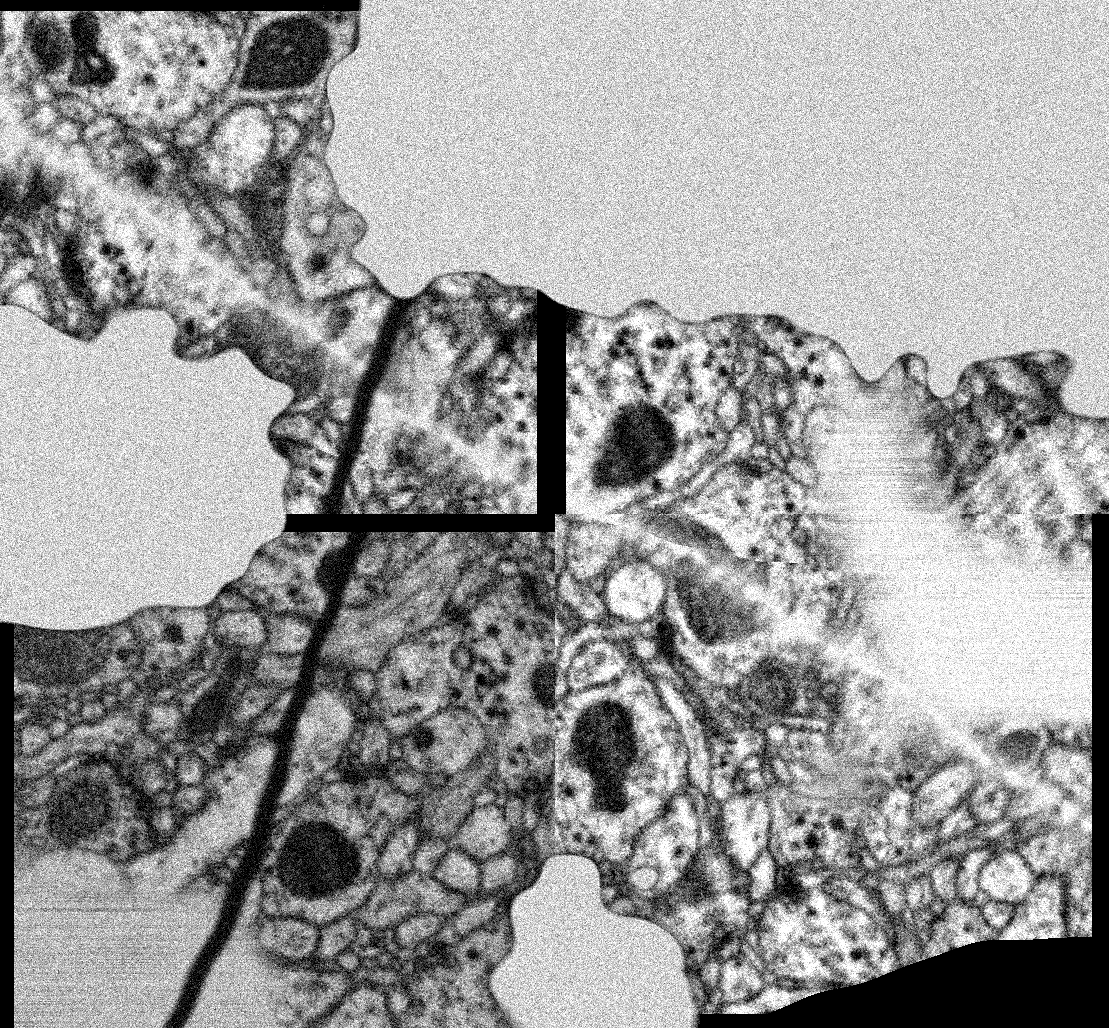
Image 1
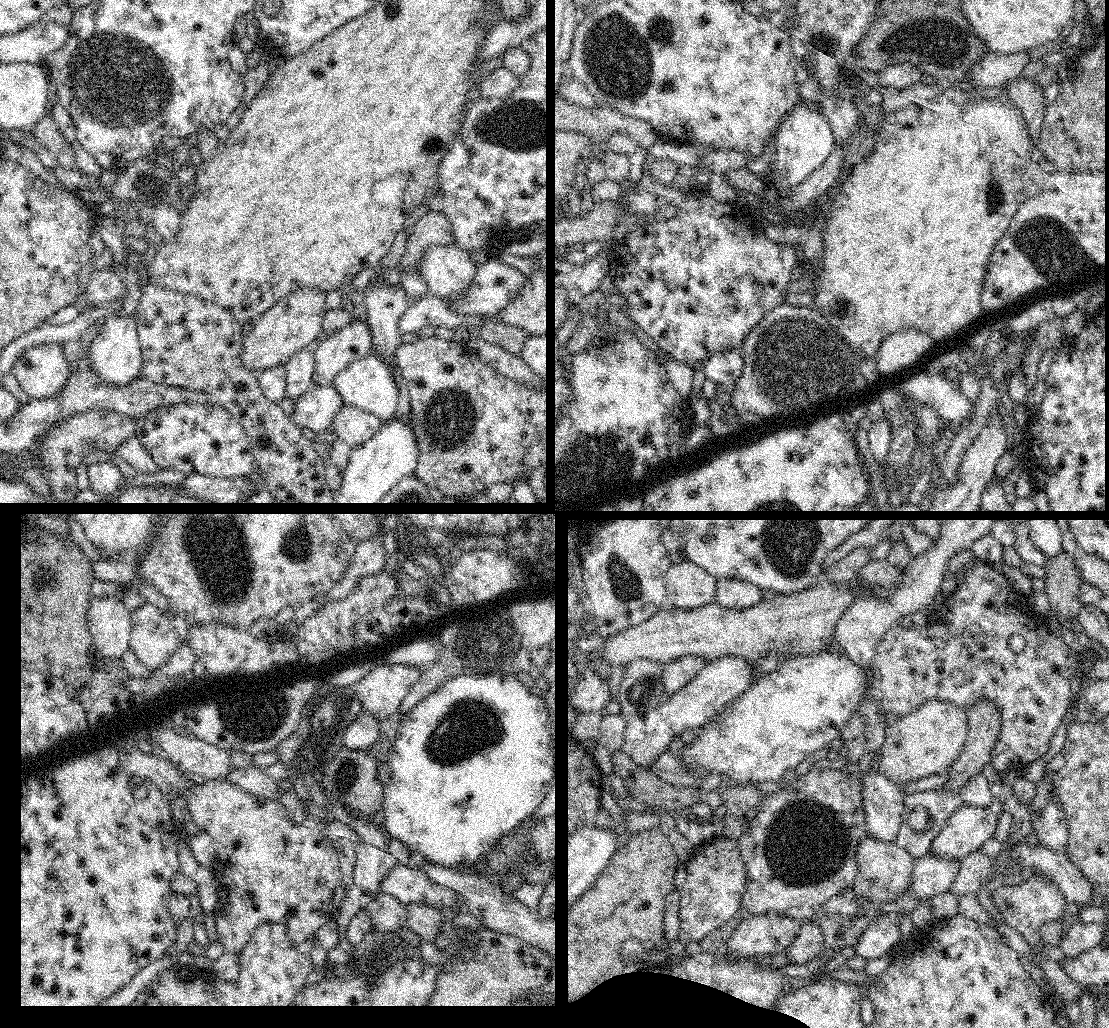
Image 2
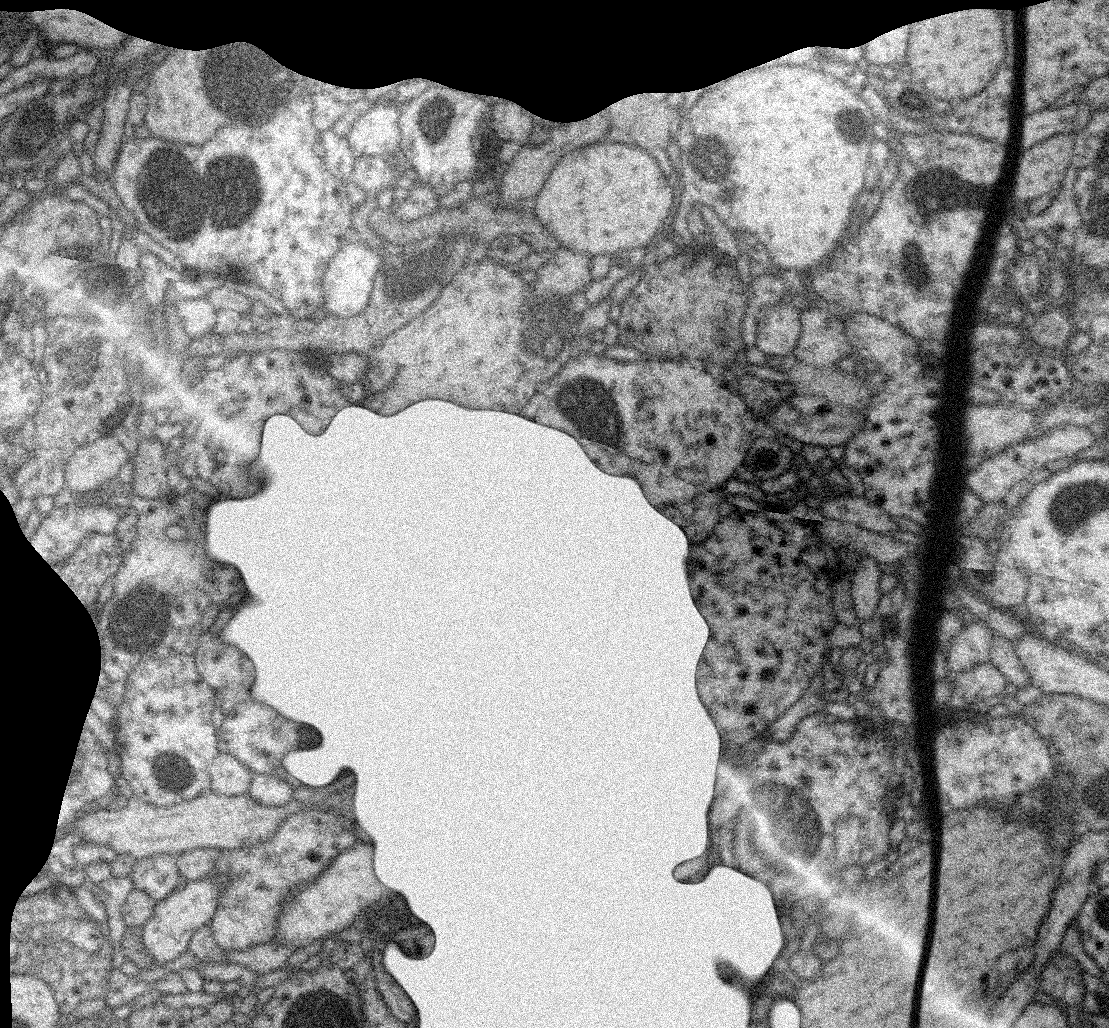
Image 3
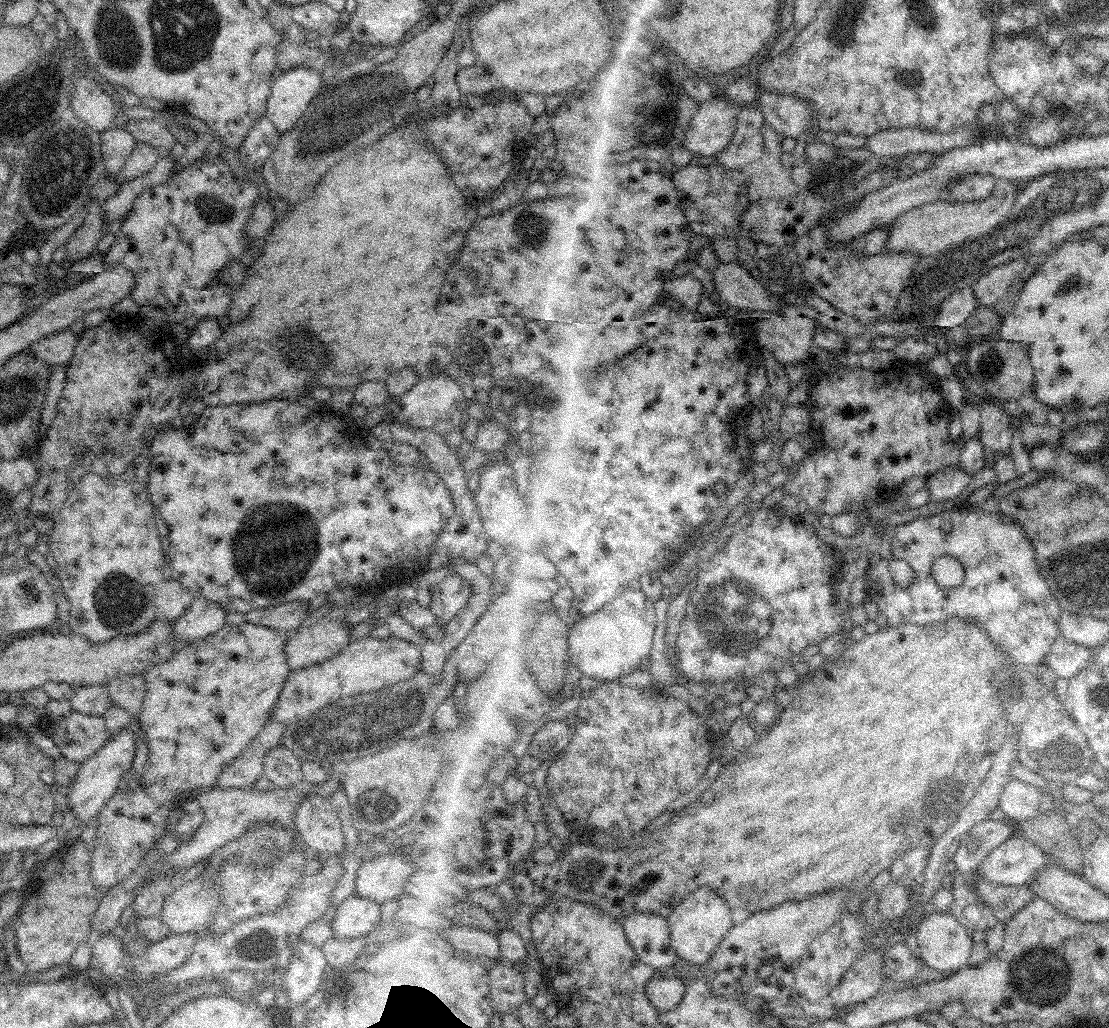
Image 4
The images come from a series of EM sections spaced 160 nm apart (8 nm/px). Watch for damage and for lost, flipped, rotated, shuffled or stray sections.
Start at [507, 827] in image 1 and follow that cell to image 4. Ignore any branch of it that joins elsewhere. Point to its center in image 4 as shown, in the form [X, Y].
[380, 879]

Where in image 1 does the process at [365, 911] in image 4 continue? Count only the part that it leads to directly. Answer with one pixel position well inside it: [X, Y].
[457, 871]

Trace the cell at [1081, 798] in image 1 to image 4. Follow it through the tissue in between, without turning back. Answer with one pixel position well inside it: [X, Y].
[1019, 801]

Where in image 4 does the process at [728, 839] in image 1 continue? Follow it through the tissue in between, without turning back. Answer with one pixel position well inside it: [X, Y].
[700, 924]

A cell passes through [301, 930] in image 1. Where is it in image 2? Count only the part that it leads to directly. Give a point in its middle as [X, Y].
[775, 933]

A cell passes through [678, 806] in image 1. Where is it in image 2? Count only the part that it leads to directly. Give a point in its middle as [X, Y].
[41, 372]

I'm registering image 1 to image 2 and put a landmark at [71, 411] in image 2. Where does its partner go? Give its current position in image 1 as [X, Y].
[700, 915]

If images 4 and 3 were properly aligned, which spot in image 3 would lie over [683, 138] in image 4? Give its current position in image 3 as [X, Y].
[745, 341]

